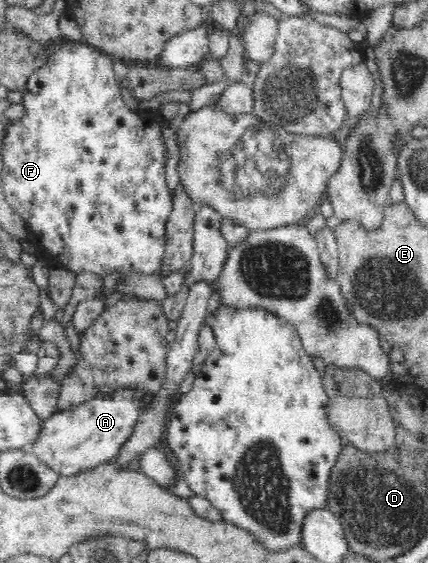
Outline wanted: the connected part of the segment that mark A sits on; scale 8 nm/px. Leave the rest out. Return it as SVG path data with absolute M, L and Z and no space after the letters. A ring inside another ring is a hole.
M114 387L112 395L96 393L92 399L70 410L58 410L43 420L40 437L29 450L62 476L78 475L112 462L135 431L136 422L142 418L140 413L154 402L155 395L156 391L140 387Z

